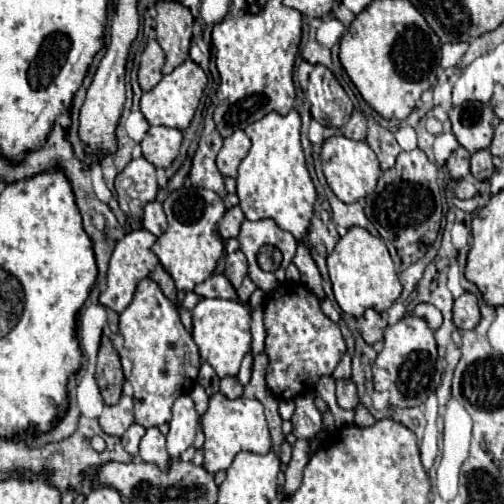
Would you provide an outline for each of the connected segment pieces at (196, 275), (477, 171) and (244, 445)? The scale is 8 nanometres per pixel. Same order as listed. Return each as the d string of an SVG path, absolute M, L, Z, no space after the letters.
M178 189L164 201L164 213L168 217L168 229L156 239L152 251L160 265L174 279L178 291L192 291L198 283L206 281L224 251L224 243L218 233L218 221L224 217L222 199L208 189Z
M482 149L482 151L476 151L472 155L472 175L478 179L478 181L486 181L490 179L494 173L494 163L492 163L492 155L488 149Z
M214 393L208 401L208 411L200 417L200 429L206 437L202 467L212 475L216 475L218 471L226 471L238 451L252 451L264 455L272 447L268 425L264 419L264 407L258 399L228 399L222 393Z

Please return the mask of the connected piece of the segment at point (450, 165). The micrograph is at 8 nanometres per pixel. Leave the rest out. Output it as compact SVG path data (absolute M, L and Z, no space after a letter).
M458 147L446 161L446 169L452 179L464 179L470 175L470 153L464 147Z

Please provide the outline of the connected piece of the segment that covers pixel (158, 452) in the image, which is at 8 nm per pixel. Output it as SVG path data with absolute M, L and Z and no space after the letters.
M156 427L146 429L146 435L140 443L140 459L146 463L156 463L162 471L168 471L166 467L172 459L166 453L166 439Z

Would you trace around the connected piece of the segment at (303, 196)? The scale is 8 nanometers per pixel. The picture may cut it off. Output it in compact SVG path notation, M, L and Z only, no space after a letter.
M292 109L286 115L280 115L276 111L268 113L266 117L258 119L256 123L248 125L244 133L250 137L252 147L248 155L242 159L238 167L238 199L240 207L250 221L258 221L264 217L270 217L278 223L280 229L290 231L298 241L298 251L294 257L296 267L300 269L302 283L318 297L318 301L326 299L326 293L322 289L322 277L320 271L310 257L308 247L302 243L304 231L308 231L308 223L312 219L314 201L316 201L316 189L308 175L304 151L300 145L300 115L296 109Z

